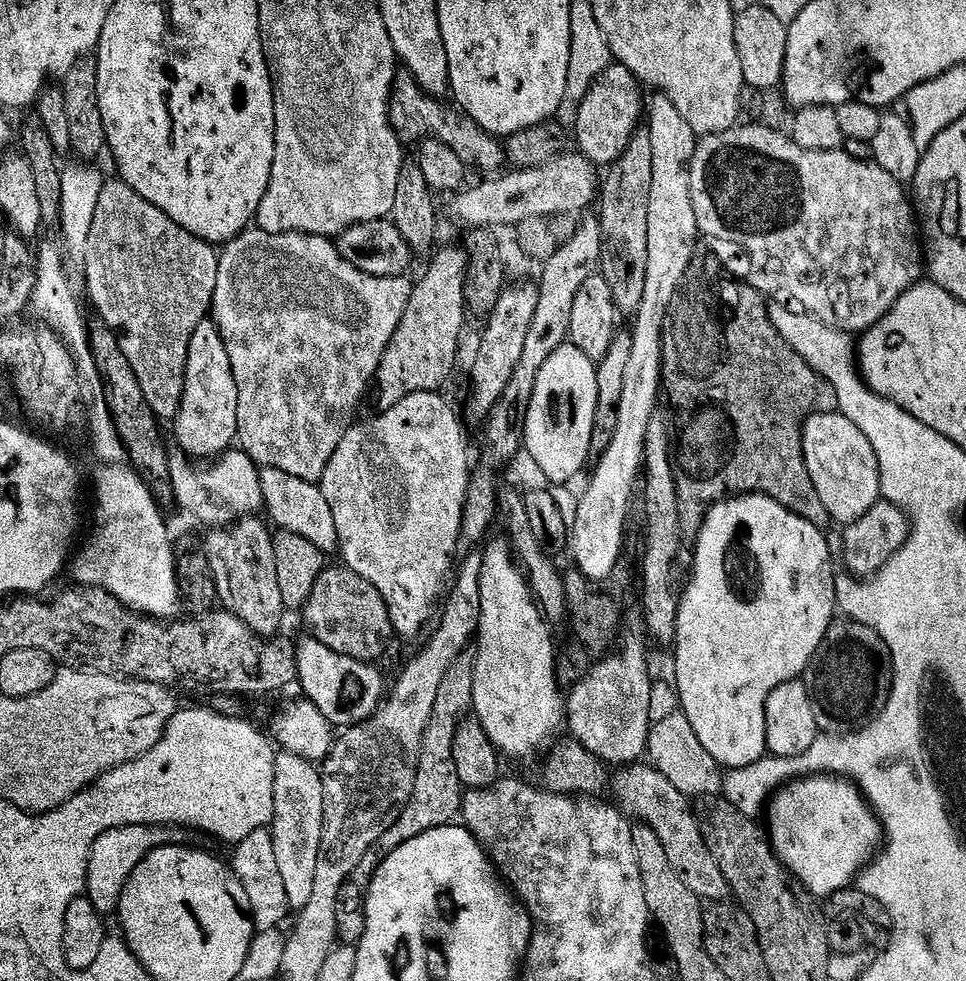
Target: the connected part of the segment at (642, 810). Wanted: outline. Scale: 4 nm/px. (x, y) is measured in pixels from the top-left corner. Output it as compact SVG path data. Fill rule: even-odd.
M633 762L617 767L612 776L612 796L625 816L635 818L639 823L648 824L650 830L662 842L662 850L666 850L666 858L670 858L670 866L674 866L674 874L690 886L692 893L704 902L722 902L729 897L726 878L721 877L718 862L710 854L707 844L698 830L697 814L689 797L684 796L662 774L648 762Z

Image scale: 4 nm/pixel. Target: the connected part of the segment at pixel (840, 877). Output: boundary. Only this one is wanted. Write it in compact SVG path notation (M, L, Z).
M813 774L787 781L776 789L767 805L766 814L767 812L767 835L776 859L787 868L794 881L817 898L827 898L832 893L849 887L864 865L877 855L882 844L880 820L864 799L863 792L843 776Z

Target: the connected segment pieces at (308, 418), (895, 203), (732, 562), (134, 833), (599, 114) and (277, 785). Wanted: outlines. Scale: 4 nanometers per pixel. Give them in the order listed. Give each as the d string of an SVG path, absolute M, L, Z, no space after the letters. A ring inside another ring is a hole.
M255 226L249 227L240 235L223 245L219 253L218 282L214 286L210 319L216 323L216 329L222 334L226 344L226 354L230 356L230 370L234 370L234 382L238 386L238 430L236 439L239 451L247 454L261 469L282 470L294 478L302 478L315 484L320 481L330 458L336 449L336 439L345 431L344 419L355 410L364 396L360 380L352 376L367 358L367 348L371 344L388 344L404 313L405 297L396 293L397 281L386 277L371 277L356 269L339 253L337 245L327 236L311 236L305 232L283 232L270 234Z
M763 123L744 128L737 126L717 136L703 137L697 143L696 152L692 155L692 164L688 167L688 181L690 198L694 202L694 218L698 218L700 236L704 238L710 236L714 240L748 250L753 262L756 263L757 270L765 272L765 278L772 280L777 294L781 296L777 297L781 301L791 302L799 311L818 318L818 322L826 322L826 326L837 328L839 332L863 334L875 326L894 306L894 302L898 302L898 298L902 298L902 294L910 290L910 286L914 286L925 275L926 257L913 201L905 185L890 178L890 174L886 174L886 170L882 170L874 162L869 162L867 159L855 160L848 150L834 152L802 150L802 146L794 143L791 135L784 133L783 136L772 128L764 127Z
M737 494L725 498L712 505L704 515L704 524L699 534L694 537L696 553L692 556L692 577L688 580L684 592L679 597L680 609L676 619L676 688L680 691L679 707L690 718L690 726L694 726L694 734L698 734L698 742L706 746L706 754L714 758L716 763L725 769L741 768L758 762L768 752L765 736L764 702L769 694L780 684L803 677L812 655L818 650L826 630L832 624L836 612L836 580L832 577L832 552L828 549L825 533L815 528L806 518L786 510L769 496L755 494Z
M123 824L108 828L88 852L84 873L84 892L92 905L102 914L115 913L120 904L120 891L129 874L156 848L184 846L189 843L189 829L171 824Z
M613 62L592 84L592 89L586 94L586 98L575 109L576 111L576 144L579 155L585 156L593 166L611 166L615 164L626 150L630 138L637 128L641 127L642 117L646 112L646 96L643 96L642 85L636 79L636 75L626 66Z
M280 754L274 760L272 773L272 822L270 831L273 838L275 861L278 862L286 890L288 907L299 910L306 906L314 884L314 866L318 866L320 839L322 838L322 782L317 765L300 756Z

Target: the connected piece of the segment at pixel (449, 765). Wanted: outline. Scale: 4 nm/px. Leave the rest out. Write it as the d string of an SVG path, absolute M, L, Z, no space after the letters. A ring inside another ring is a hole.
M465 650L452 663L450 670L446 670L446 678L442 678L442 684L438 686L437 697L434 698L434 706L430 710L428 725L422 734L420 751L417 752L414 761L412 793L408 795L402 807L395 813L391 823L379 833L375 845L369 848L366 855L360 859L358 866L348 877L347 884L340 888L340 893L336 899L334 918L336 919L336 935L343 943L355 945L362 938L365 889L379 868L381 860L388 853L394 851L398 846L402 846L406 841L412 840L418 834L430 828L440 828L443 824L453 823L461 811L462 785L452 758L452 737L454 737L454 729L472 707L473 663L473 653Z

